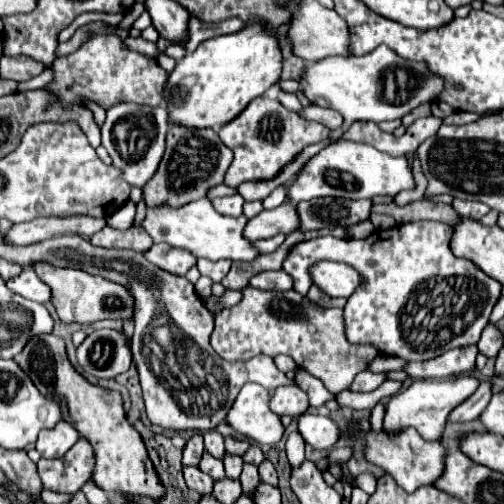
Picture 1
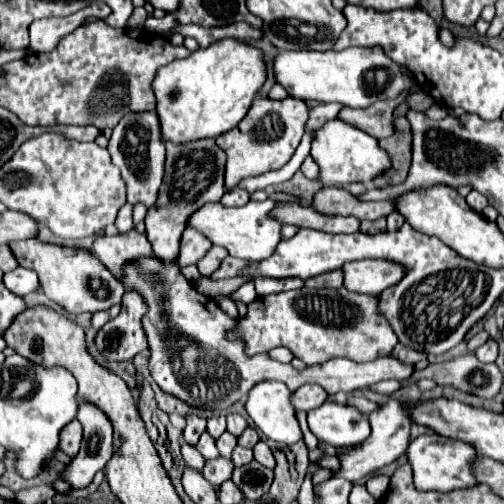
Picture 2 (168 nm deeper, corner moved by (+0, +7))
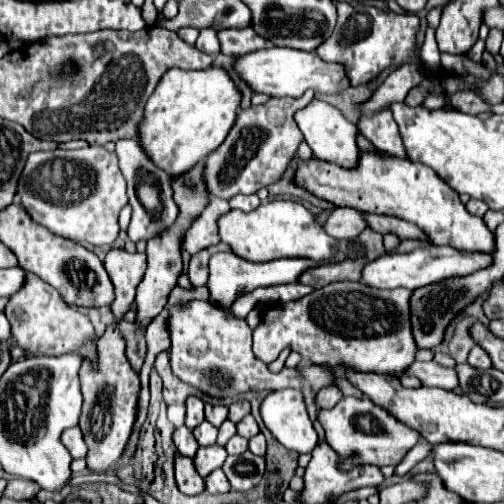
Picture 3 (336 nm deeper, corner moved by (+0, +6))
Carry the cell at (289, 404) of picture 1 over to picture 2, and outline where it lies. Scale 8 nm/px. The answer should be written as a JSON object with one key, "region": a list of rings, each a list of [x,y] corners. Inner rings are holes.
{"region":[[[306,384],[304,388],[298,388],[294,394],[292,394],[292,404],[296,410],[300,408],[308,408],[308,410],[314,410],[318,406],[322,406],[328,398],[328,392],[316,384]]]}

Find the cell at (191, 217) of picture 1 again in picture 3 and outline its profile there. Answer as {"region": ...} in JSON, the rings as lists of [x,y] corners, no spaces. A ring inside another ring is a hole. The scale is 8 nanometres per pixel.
{"region":[[[284,199],[268,201],[250,213],[230,209],[228,213],[224,213],[224,217],[220,217],[218,233],[220,233],[220,241],[228,243],[232,253],[236,253],[238,257],[244,257],[246,261],[252,261],[252,263],[264,263],[264,261],[272,261],[278,257],[330,259],[332,245],[336,245],[340,249],[340,253],[336,255],[336,261],[340,263],[348,255],[346,253],[348,243],[354,241],[354,239],[346,239],[346,241],[332,239],[330,235],[324,233],[322,225],[318,225],[314,221],[314,215],[306,207],[302,207],[296,201],[284,201]]]}

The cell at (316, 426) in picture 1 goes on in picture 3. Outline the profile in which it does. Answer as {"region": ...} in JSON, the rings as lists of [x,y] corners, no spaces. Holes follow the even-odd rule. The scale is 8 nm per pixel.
{"region":[[[344,397],[336,403],[332,409],[318,411],[318,421],[324,429],[326,443],[342,457],[342,461],[348,461],[348,467],[372,463],[372,465],[398,465],[406,451],[414,447],[420,439],[420,433],[406,427],[404,423],[396,421],[388,411],[374,405],[368,397],[356,399],[356,397]],[[356,453],[356,459],[350,459],[350,455]]]}

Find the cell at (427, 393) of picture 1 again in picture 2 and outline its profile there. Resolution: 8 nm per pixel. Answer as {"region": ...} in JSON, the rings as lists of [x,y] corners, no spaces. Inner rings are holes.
{"region":[[[390,400],[380,410],[372,412],[370,424],[372,424],[372,434],[362,444],[358,444],[358,446],[354,446],[338,456],[340,468],[334,472],[334,478],[346,478],[350,482],[358,482],[362,478],[376,474],[380,468],[392,464],[394,460],[398,460],[406,452],[412,422],[408,418],[408,412],[402,408],[402,404],[398,400]]]}

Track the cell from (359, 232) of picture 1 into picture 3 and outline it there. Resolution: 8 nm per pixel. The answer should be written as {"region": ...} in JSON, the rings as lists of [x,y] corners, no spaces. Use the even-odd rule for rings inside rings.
{"region":[[[344,207],[344,209],[334,209],[332,215],[328,217],[328,221],[324,223],[324,231],[330,235],[330,237],[336,237],[336,239],[350,239],[350,237],[356,237],[364,231],[366,223],[360,215],[358,209],[350,209],[350,207]]]}

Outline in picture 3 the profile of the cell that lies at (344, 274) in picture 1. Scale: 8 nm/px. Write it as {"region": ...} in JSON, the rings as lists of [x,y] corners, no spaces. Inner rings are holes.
{"region":[[[430,247],[430,249],[416,249],[406,255],[382,255],[362,269],[362,283],[374,289],[396,289],[396,287],[406,287],[406,289],[418,289],[430,283],[438,283],[446,277],[456,277],[456,275],[468,275],[474,273],[482,267],[488,267],[492,263],[492,255],[486,253],[462,253],[454,247]]]}

